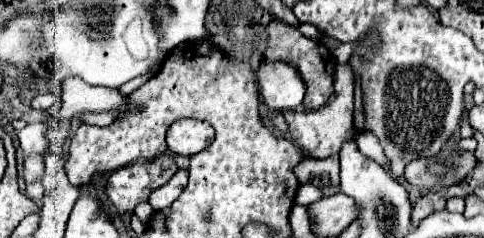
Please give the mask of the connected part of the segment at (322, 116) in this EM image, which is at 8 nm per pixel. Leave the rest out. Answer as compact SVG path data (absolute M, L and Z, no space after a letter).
M349 63L337 65L335 69L335 97L317 111L283 111L285 121L289 123L293 143L309 153L315 159L327 159L333 153L339 153L341 143L351 137L353 127L353 69Z

